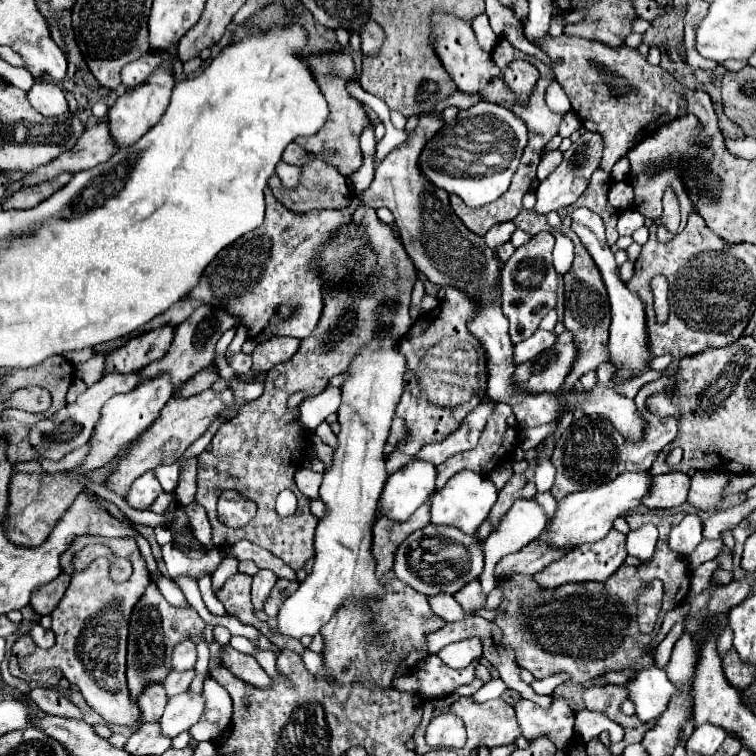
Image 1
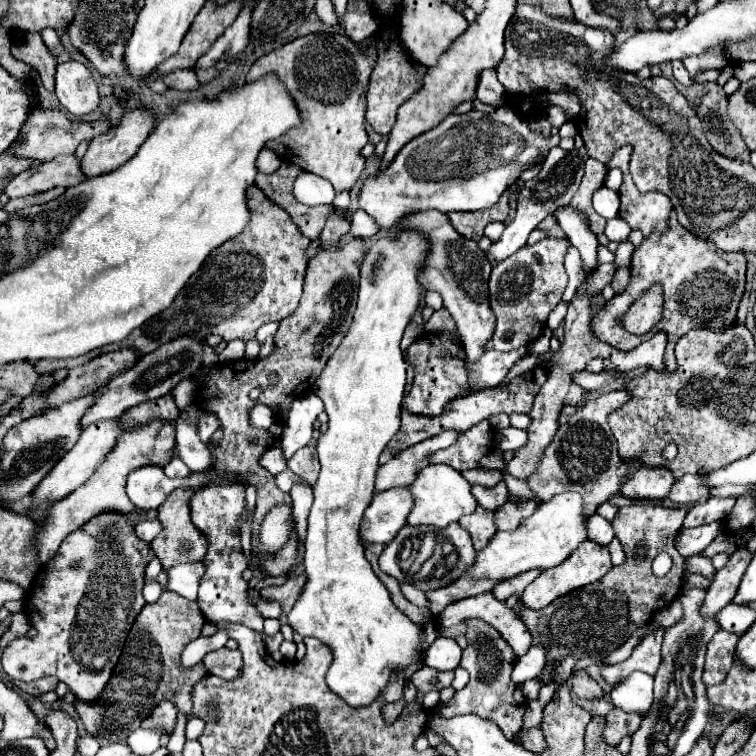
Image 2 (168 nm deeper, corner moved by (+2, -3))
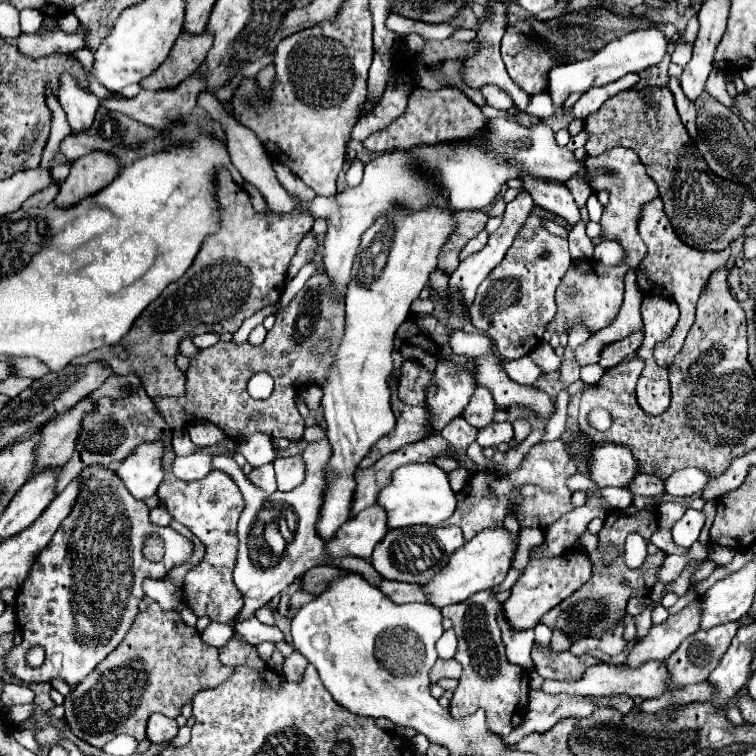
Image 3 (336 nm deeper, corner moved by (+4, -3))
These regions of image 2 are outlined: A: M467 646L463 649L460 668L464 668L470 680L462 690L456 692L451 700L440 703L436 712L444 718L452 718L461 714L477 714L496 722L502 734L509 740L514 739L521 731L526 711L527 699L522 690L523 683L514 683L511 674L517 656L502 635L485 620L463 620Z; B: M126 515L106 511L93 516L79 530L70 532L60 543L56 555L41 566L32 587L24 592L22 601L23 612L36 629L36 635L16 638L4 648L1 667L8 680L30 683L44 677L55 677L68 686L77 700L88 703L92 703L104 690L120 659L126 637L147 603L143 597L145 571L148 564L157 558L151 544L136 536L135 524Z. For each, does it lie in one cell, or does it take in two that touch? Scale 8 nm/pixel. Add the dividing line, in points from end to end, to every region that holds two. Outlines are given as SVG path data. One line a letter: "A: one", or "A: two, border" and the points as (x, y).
A: one
B: one

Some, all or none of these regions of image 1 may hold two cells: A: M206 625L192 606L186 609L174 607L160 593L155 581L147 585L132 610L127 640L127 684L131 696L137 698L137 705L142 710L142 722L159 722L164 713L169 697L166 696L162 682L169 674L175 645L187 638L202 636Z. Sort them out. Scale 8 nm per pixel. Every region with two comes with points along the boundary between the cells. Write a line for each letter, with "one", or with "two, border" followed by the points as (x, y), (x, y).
A: two, border (161, 682), (150, 682), (139, 693), (137, 698)

